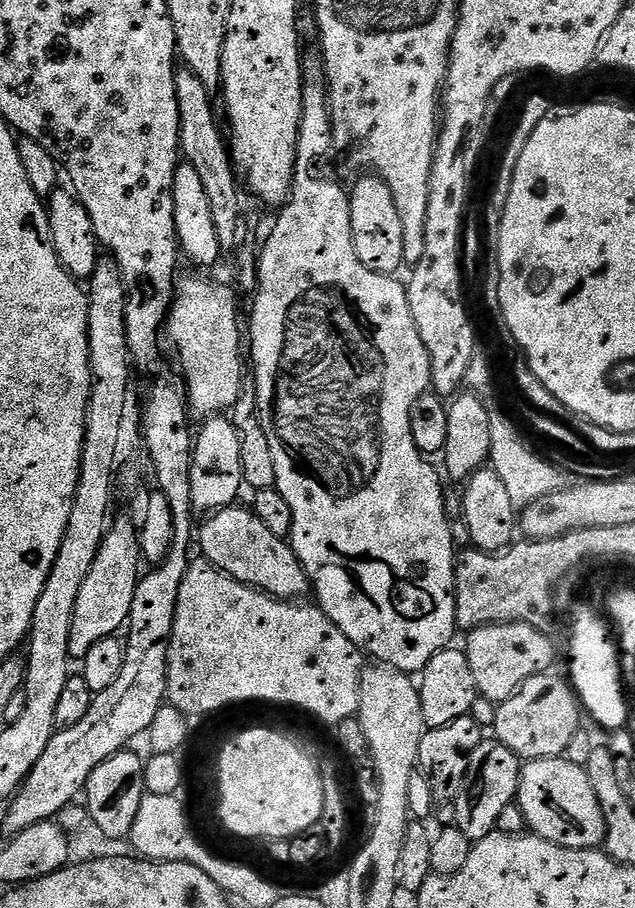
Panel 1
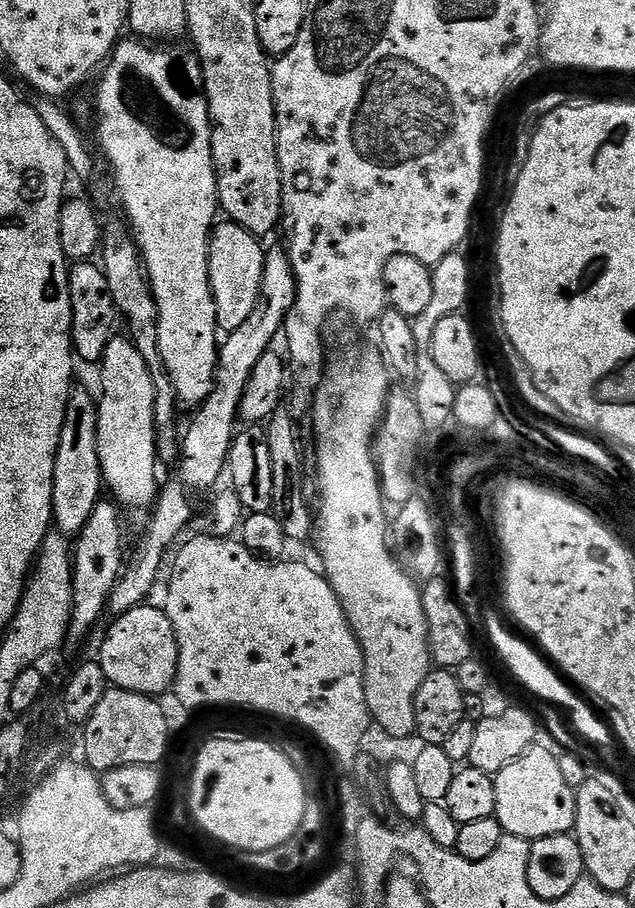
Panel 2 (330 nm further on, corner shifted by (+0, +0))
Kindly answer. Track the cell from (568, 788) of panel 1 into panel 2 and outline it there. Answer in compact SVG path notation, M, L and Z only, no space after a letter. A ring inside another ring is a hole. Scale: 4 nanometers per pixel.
M533 746L514 762L495 773L496 815L501 829L509 836L537 842L547 836L559 838L571 833L576 826L576 793L566 786L562 770L550 750Z

